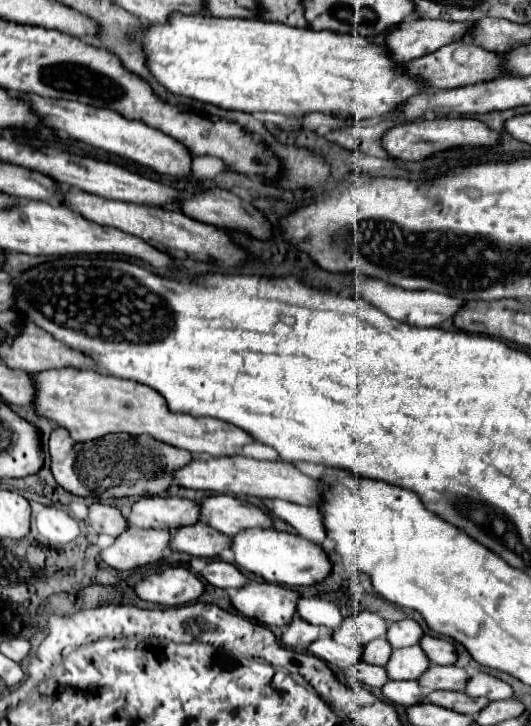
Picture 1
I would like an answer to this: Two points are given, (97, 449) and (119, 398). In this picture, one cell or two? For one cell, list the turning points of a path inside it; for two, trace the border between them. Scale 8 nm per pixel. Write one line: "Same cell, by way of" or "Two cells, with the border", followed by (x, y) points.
Two cells, with the border (64, 428), (70, 433), (71, 439), (79, 443), (103, 437), (108, 438), (113, 433), (126, 433), (132, 436), (147, 434)

